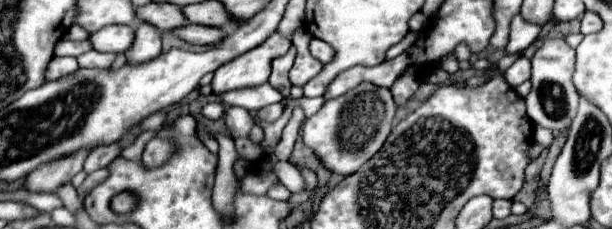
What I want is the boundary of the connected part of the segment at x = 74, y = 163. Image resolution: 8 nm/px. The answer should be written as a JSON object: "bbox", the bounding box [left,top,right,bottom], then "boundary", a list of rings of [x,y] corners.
{"bbox":[26,147,92,193],"boundary":[[[84,147],[84,151],[74,151],[74,155],[66,155],[62,159],[52,159],[50,163],[42,163],[42,167],[34,169],[26,177],[26,189],[34,193],[50,193],[62,183],[68,183],[84,165],[84,159],[88,157],[92,149]]]}

